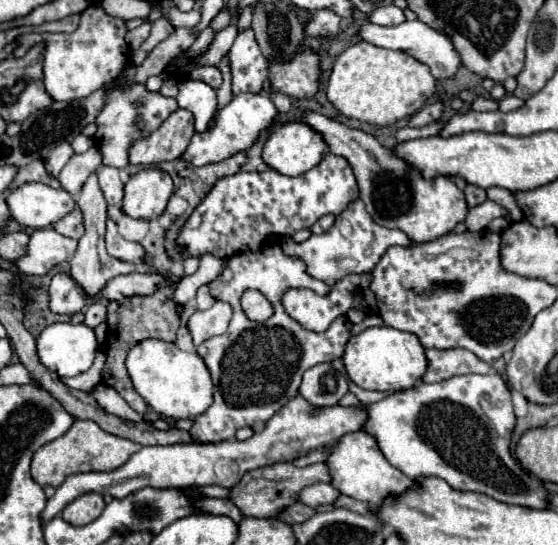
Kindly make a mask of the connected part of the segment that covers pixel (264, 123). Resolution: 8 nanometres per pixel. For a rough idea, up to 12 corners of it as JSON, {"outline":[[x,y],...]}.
{"outline":[[266,92],[238,94],[212,130],[194,134],[192,166],[248,150],[274,124]]}

